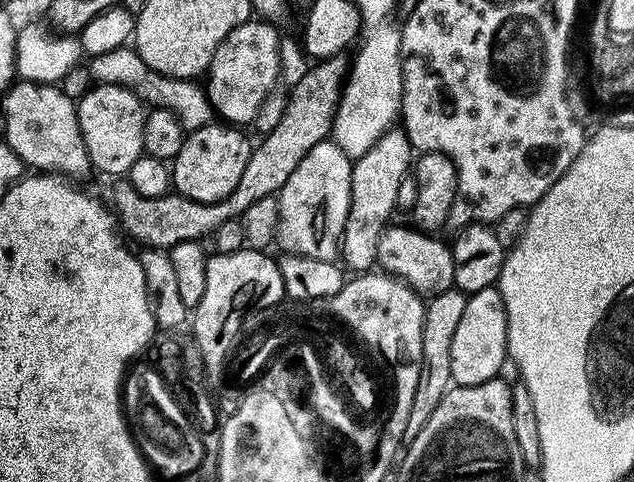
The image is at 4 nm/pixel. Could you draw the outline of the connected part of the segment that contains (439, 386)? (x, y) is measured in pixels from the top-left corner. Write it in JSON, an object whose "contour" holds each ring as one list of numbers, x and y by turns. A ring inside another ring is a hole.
{"contour":[[451,289,441,291,438,295,429,296,424,313,424,329,422,330,422,368,420,381,416,385,416,393,412,397,412,409,408,413,408,425,404,425,404,436,409,431,420,433,436,410,436,405,446,396,452,386,451,350,452,337,455,336,456,325,463,316,465,303,468,296,464,292]]}

